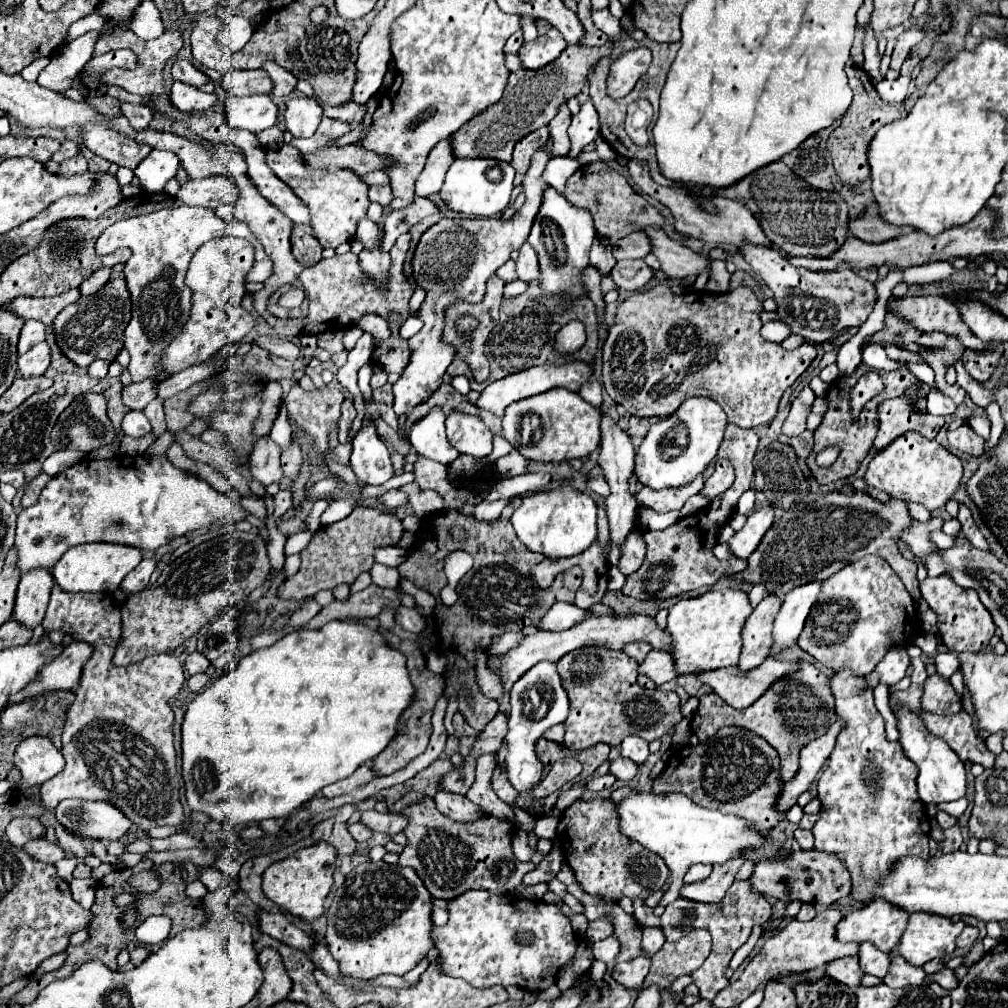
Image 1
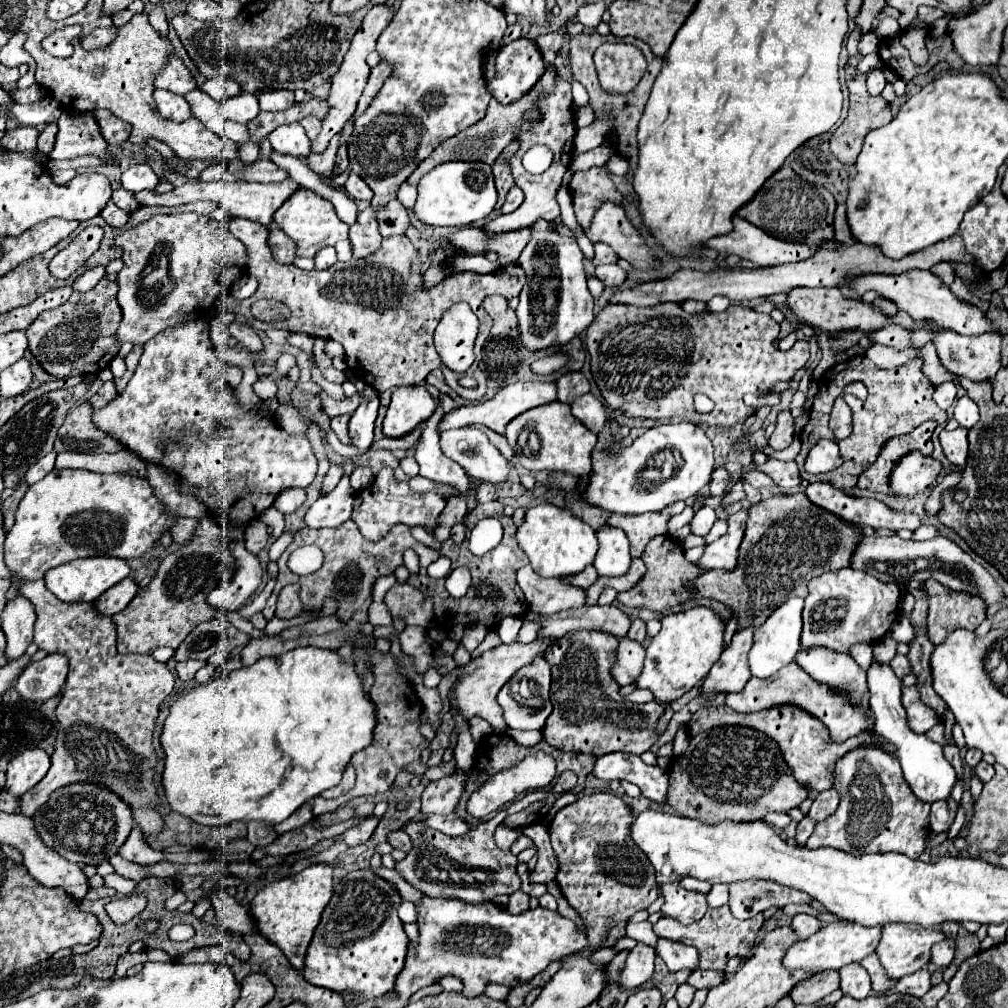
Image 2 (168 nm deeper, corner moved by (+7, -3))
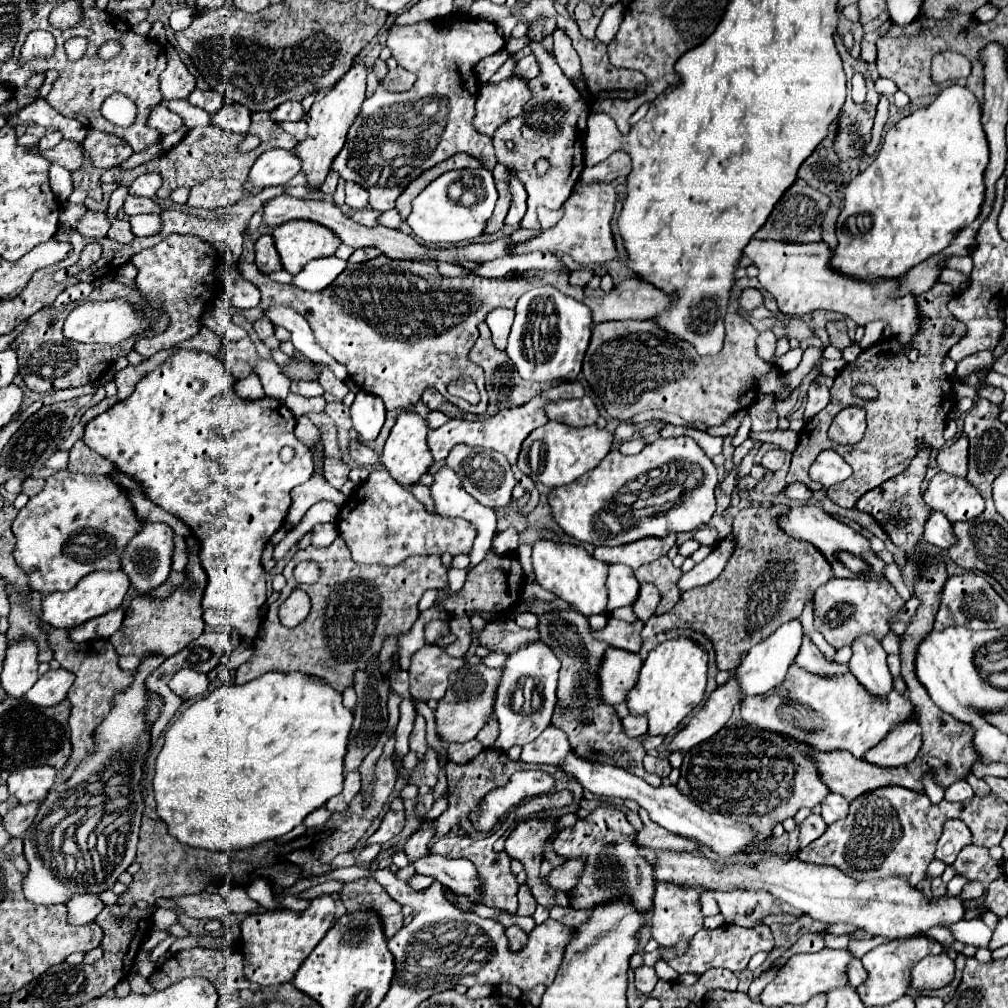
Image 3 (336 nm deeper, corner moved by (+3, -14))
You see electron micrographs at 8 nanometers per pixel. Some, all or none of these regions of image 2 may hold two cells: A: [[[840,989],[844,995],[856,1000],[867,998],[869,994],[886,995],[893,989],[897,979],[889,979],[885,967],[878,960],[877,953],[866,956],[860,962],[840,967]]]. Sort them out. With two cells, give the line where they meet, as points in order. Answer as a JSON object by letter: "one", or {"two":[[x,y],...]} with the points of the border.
{"A":{"two":[[861,963],[860,965],[869,976],[872,992]]}}

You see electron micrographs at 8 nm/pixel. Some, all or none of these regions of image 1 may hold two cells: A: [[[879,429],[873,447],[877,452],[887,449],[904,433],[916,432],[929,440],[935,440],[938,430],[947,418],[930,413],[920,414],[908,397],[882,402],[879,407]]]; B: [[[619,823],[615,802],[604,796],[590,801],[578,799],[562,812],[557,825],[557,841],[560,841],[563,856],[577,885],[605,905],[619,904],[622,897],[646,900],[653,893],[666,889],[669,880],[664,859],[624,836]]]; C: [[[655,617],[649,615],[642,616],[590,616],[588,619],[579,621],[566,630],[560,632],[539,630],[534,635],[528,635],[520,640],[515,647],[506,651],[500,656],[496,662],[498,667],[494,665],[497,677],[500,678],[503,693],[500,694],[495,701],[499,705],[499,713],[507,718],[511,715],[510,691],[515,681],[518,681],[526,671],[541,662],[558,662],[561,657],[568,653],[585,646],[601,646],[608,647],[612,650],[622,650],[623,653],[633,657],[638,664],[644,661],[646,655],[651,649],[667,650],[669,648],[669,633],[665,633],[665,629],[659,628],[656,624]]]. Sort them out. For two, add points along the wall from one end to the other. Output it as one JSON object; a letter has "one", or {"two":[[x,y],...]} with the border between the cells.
{"A":"one","B":"one","C":{"two":[[653,647],[644,640],[631,640],[622,649]]}}

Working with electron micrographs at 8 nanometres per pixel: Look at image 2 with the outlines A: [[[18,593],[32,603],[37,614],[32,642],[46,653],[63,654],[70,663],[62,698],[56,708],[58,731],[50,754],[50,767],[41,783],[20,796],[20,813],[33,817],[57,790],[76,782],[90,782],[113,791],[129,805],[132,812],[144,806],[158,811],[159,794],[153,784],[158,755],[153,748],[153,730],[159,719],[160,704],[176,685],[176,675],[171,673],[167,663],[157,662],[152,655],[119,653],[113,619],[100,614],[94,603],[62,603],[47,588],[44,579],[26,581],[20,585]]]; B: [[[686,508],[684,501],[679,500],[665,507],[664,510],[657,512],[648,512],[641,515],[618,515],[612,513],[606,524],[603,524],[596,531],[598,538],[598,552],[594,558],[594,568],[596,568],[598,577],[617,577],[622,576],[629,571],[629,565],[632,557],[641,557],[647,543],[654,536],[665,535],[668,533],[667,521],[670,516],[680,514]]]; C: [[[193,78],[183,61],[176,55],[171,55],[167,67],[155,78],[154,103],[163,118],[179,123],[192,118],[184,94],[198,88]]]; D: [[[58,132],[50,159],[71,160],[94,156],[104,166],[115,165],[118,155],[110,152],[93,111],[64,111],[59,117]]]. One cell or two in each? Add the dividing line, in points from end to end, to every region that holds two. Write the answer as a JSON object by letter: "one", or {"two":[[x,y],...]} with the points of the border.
{"A":"one","B":{"two":[[606,523],[619,527],[624,532],[629,542],[631,557]]},"C":{"two":[[156,89],[168,89],[183,95]]},"D":"one"}

